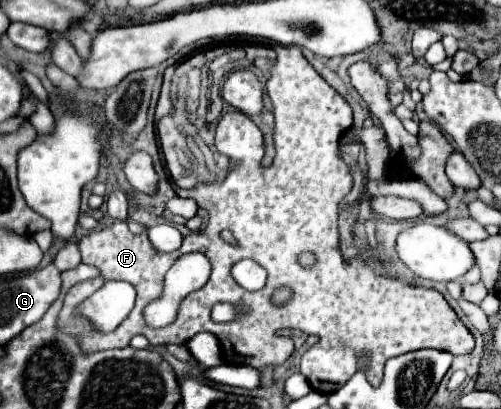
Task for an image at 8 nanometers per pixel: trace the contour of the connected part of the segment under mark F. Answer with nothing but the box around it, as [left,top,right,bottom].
[58,47,474,393]

